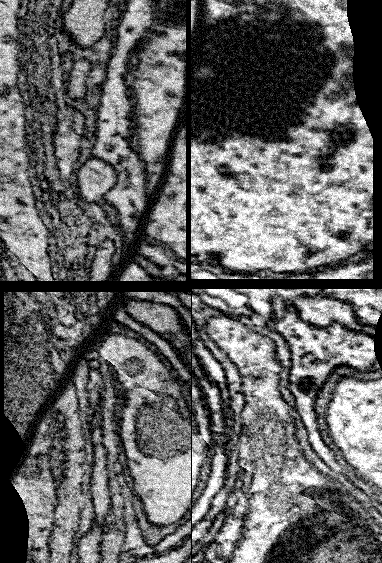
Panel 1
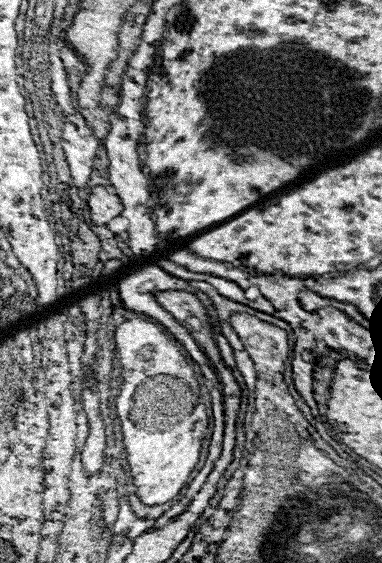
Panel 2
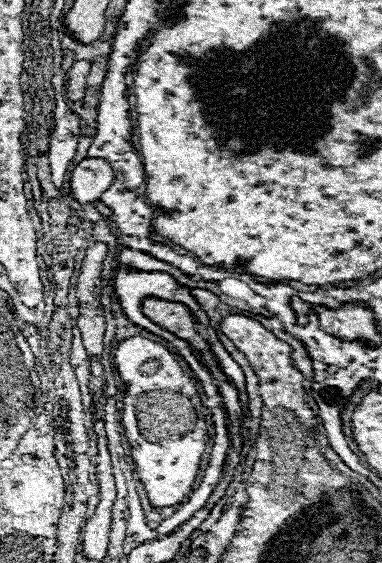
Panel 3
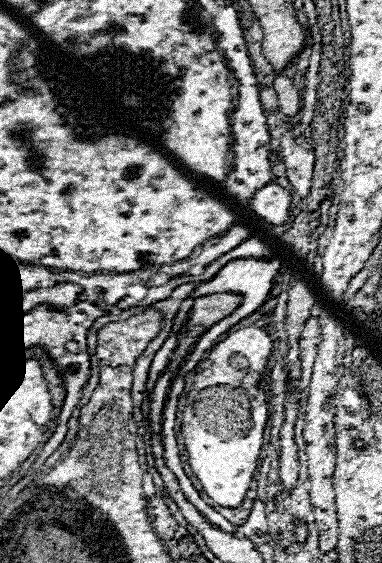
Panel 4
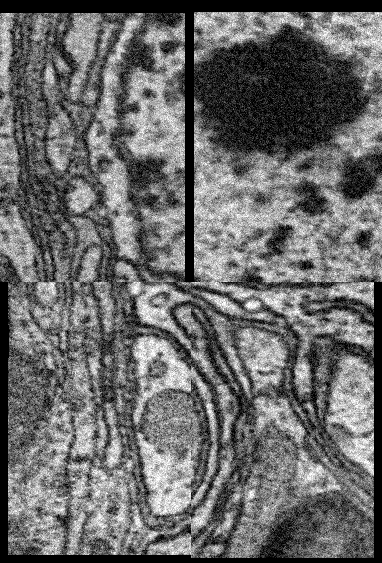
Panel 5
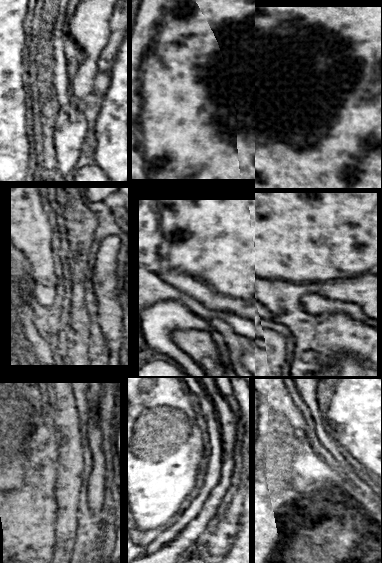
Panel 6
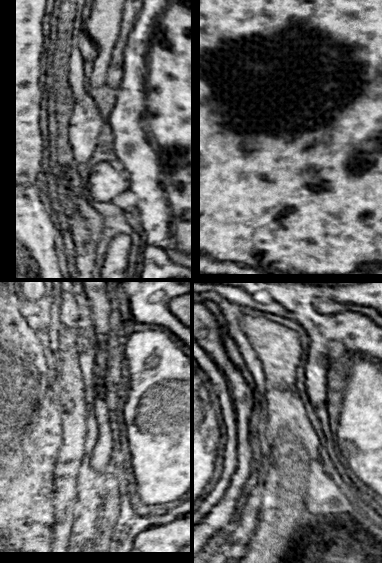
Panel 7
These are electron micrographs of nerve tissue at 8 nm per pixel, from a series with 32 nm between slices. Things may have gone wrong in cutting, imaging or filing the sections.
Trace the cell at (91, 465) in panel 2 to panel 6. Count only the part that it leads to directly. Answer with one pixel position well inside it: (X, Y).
(97, 489)

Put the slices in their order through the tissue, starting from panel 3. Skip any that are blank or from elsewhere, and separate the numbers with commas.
3, 1, 4, 6, 2, 7, 5

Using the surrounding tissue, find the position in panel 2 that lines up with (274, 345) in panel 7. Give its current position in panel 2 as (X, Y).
(265, 346)

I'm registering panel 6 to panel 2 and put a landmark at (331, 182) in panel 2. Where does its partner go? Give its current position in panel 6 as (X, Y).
(337, 201)

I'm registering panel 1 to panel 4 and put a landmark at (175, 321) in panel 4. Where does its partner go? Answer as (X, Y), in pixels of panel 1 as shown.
(196, 328)

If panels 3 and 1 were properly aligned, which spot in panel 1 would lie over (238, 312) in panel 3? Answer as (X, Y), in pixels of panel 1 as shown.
(220, 312)

